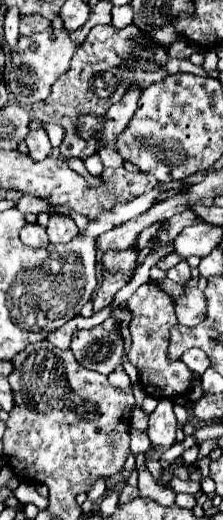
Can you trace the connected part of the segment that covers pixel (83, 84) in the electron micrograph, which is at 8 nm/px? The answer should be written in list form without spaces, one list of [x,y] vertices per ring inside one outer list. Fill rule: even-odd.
[[[113,24],[95,26],[91,28],[87,40],[77,46],[71,58],[71,68],[61,78],[57,78],[49,98],[31,106],[33,118],[43,124],[53,122],[63,126],[65,136],[59,146],[61,154],[65,158],[75,156],[85,160],[97,152],[97,142],[93,142],[93,138],[85,140],[81,138],[81,134],[77,134],[77,118],[85,114],[103,116],[111,104],[123,98],[129,86],[147,88],[159,80],[165,80],[169,76],[167,62],[169,50],[165,50],[165,46],[157,46],[157,42],[151,42],[149,34],[141,34],[135,24],[129,24],[123,30],[117,30]]]

